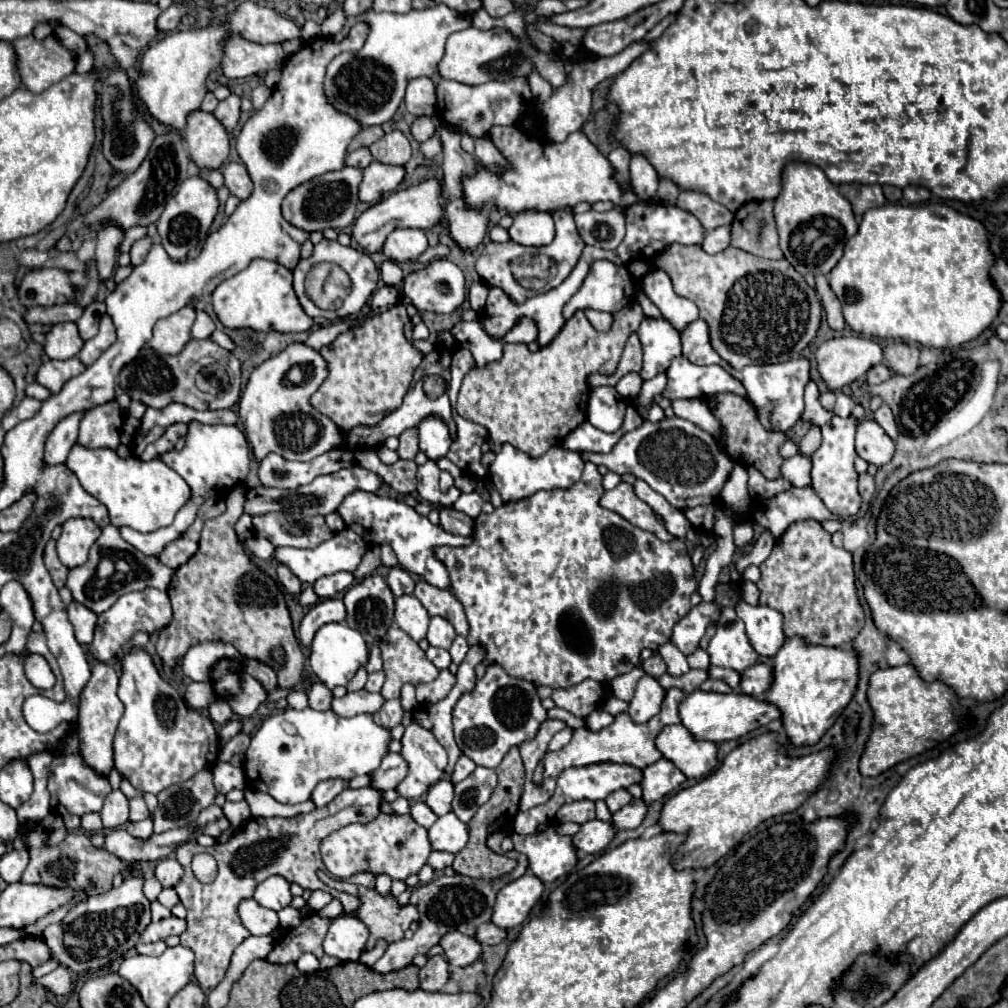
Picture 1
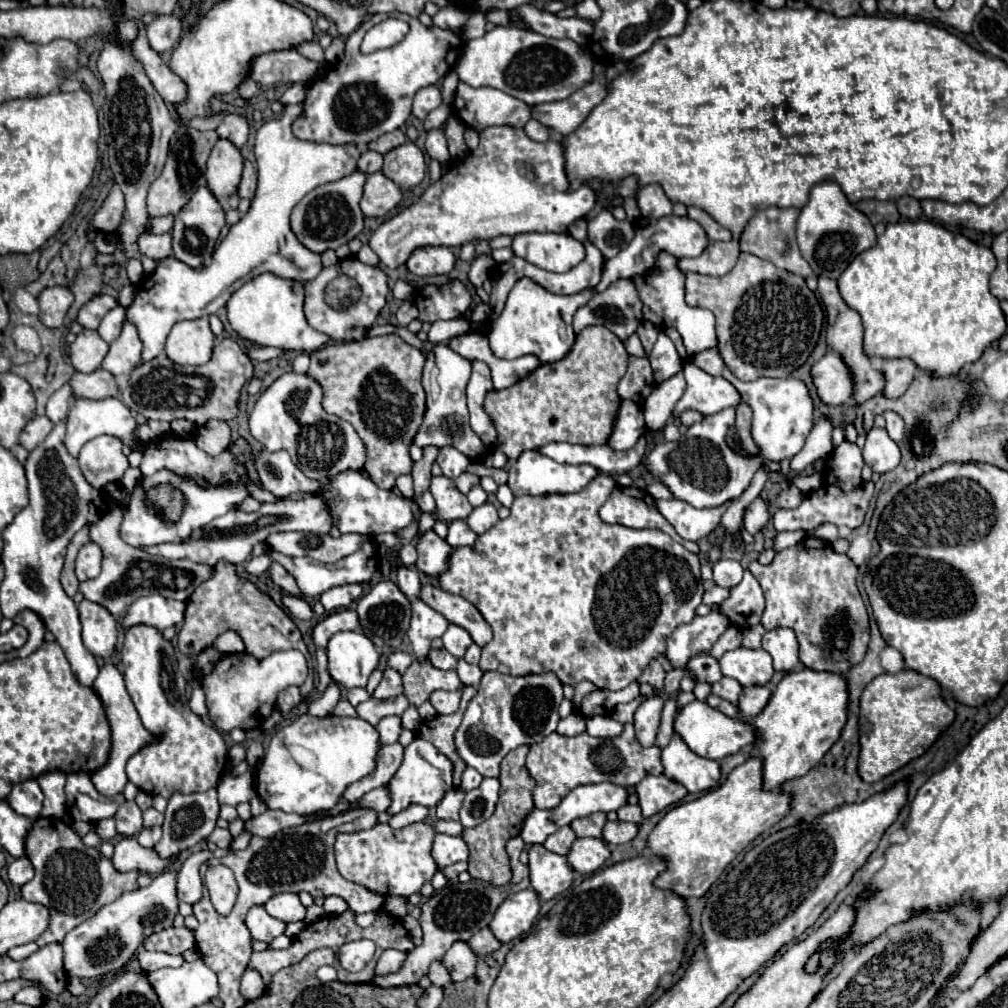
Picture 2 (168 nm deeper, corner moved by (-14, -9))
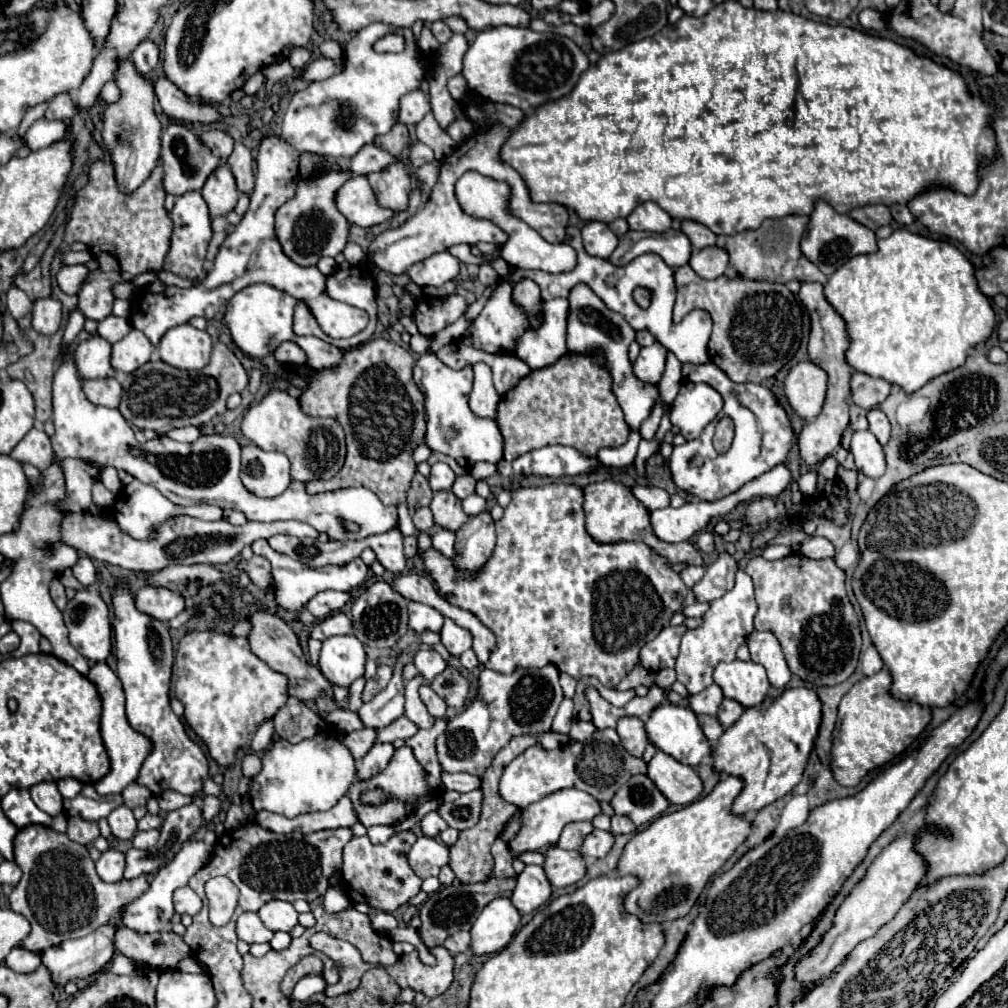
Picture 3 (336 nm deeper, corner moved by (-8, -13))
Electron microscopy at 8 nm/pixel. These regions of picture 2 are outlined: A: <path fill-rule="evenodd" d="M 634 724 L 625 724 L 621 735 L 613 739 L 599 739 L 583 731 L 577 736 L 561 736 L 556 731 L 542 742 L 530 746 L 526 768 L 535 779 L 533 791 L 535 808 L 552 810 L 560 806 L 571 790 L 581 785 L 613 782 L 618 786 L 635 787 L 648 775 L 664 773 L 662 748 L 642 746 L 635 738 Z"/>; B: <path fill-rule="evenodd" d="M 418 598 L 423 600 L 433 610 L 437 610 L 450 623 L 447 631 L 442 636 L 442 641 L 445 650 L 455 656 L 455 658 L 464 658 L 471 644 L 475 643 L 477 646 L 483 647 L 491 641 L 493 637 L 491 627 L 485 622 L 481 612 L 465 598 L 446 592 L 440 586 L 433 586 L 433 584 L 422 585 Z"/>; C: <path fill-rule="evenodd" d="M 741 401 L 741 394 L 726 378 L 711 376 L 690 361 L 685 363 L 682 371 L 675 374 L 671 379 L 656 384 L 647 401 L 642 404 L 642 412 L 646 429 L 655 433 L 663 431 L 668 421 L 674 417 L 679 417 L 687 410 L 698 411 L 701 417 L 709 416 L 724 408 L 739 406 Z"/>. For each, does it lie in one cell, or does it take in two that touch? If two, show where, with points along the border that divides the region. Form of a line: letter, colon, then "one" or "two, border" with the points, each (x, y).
A: one
B: two, border (450, 623), (460, 625), (468, 633), (473, 643)
C: two, border (682, 371), (685, 386), (683, 393), (672, 409), (671, 415), (673, 417)

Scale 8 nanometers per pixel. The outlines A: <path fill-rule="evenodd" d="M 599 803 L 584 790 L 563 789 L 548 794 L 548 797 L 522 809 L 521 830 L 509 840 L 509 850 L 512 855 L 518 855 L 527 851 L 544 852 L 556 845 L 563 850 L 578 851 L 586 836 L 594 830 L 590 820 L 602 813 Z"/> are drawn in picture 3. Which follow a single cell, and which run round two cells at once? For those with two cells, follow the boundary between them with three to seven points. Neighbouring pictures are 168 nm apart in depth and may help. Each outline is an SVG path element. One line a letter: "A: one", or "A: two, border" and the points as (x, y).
A: two, border (589, 821), (578, 820), (568, 823), (560, 831), (556, 845)

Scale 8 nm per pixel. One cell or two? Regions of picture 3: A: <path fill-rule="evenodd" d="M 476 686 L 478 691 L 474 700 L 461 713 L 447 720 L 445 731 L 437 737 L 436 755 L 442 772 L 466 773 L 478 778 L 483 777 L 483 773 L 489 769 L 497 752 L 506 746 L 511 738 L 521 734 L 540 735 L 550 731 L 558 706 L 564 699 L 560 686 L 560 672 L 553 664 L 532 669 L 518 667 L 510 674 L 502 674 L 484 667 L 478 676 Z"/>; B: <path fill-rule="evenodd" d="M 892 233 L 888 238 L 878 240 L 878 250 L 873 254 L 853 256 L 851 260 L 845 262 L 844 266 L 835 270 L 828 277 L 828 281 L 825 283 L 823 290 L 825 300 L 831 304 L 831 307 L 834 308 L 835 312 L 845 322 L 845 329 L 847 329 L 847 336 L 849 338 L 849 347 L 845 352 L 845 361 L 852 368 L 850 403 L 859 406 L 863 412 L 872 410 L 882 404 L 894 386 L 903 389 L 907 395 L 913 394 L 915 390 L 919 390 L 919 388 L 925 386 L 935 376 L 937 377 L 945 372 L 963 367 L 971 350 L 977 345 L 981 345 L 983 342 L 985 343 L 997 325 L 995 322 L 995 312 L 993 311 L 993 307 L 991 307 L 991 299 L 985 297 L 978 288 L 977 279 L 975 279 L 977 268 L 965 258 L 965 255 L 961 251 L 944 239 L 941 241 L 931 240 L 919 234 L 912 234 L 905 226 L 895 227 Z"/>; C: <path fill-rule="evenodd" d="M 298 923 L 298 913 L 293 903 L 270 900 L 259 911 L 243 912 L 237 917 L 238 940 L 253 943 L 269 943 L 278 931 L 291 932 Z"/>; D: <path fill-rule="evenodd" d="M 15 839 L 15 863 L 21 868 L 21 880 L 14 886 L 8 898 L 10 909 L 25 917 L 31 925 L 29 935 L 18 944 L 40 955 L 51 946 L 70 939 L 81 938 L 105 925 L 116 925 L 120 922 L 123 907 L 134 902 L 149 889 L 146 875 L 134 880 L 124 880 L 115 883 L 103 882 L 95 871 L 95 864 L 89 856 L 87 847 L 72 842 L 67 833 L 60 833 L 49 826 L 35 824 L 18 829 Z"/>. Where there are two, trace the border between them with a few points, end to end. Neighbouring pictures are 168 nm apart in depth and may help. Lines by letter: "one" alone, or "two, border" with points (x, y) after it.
A: one
B: two, border (852, 371), (862, 371), (875, 377), (882, 377), (894, 385)
C: two, border (258, 911), (258, 917), (274, 932)
D: one

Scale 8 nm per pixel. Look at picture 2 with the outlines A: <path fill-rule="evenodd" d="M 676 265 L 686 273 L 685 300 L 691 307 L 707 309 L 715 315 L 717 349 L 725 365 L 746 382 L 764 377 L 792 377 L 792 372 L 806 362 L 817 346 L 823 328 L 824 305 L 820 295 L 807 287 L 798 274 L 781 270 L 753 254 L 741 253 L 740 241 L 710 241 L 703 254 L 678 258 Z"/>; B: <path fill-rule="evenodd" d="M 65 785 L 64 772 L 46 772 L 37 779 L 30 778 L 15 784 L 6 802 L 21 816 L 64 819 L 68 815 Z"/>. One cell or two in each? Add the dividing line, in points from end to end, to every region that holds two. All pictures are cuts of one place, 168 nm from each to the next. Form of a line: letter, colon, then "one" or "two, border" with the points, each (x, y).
A: two, border (740, 252), (734, 266), (724, 274), (710, 275), (692, 270), (686, 273)
B: two, border (36, 779), (43, 794), (39, 812), (40, 816)

